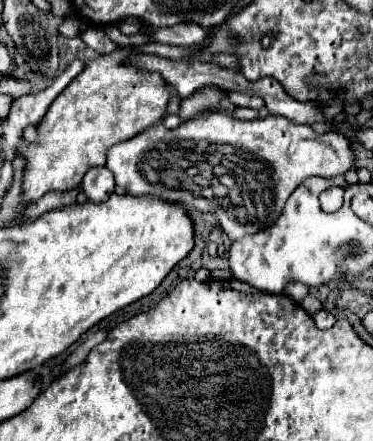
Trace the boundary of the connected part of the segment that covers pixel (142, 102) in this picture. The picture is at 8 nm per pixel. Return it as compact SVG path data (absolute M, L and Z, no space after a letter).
M126 47L126 49L118 49L110 55L100 55L100 57L92 59L84 67L84 71L76 79L72 79L72 83L48 107L46 115L42 117L42 121L36 127L38 141L30 143L30 141L22 139L18 143L16 155L26 159L24 177L22 177L22 201L20 201L22 209L26 209L28 205L32 205L36 199L40 199L42 195L46 195L50 191L68 193L68 191L80 187L88 169L100 167L106 163L106 151L112 145L138 135L140 131L154 125L162 117L162 113L166 111L166 103L170 99L168 85L164 83L160 73L148 73L148 71L134 69L132 65L124 65L124 59L128 53L132 53L132 51Z

